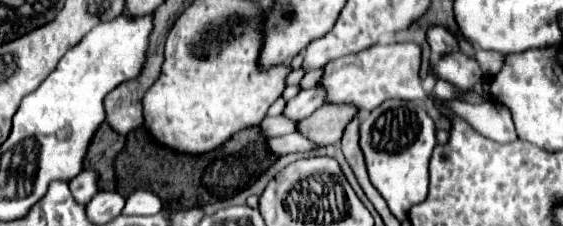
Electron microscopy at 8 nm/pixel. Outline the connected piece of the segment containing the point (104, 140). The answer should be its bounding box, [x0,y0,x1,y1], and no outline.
[87,124,125,190]

